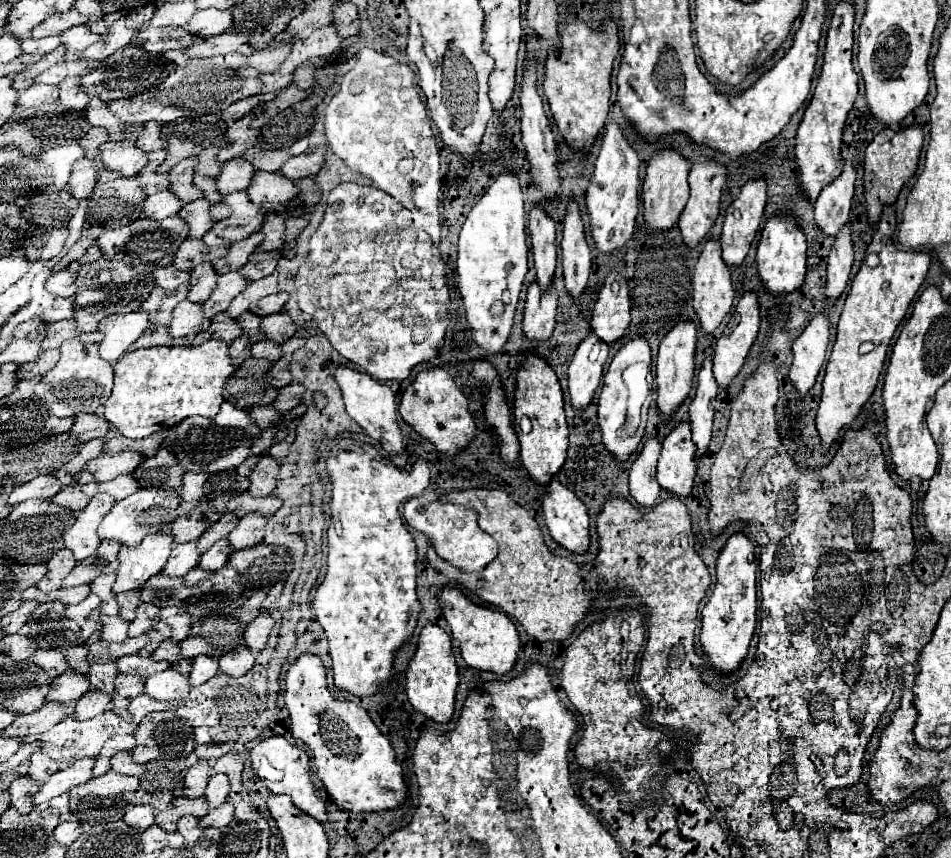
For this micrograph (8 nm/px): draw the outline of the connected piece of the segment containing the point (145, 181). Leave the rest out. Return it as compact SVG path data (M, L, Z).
M150 161L150 165L144 167L144 169L138 173L138 177L136 177L136 179L142 183L142 189L147 196L170 187L170 181L166 179L166 175L160 175L160 173L156 171L158 167L160 167L160 165L156 165L156 163Z

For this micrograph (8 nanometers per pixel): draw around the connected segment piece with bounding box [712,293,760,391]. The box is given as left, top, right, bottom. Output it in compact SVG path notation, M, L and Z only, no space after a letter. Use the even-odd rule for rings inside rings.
M746 293L734 309L730 323L726 325L722 337L714 347L714 379L720 389L728 391L732 379L744 365L744 359L750 353L750 347L758 335L760 313L758 313L758 295Z

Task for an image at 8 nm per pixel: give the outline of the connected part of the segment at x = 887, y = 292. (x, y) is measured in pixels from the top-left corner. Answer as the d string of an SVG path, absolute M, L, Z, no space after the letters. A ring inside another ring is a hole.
M886 207L874 241L870 247L880 247L880 265L876 269L862 263L858 275L852 281L850 293L846 297L840 323L838 323L838 335L836 343L830 355L830 361L826 365L826 375L822 383L822 395L816 411L816 429L822 439L822 451L828 451L830 445L836 441L840 429L848 427L864 403L870 399L870 395L876 389L876 383L880 379L884 359L890 347L890 341L904 319L912 299L916 297L920 285L926 279L928 267L930 267L930 253L914 253L914 251L900 251L896 245L886 237L892 235L896 227L896 217L892 207ZM862 343L872 343L872 351L862 353Z

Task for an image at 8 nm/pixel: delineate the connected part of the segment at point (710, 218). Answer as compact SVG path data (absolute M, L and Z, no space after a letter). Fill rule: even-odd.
M716 161L694 163L690 169L688 183L690 183L690 199L680 215L678 229L682 233L682 241L688 247L696 247L698 243L702 243L706 239L706 235L710 233L710 229L720 213L720 197L722 197L722 187L726 183L726 169L722 165L718 165Z

